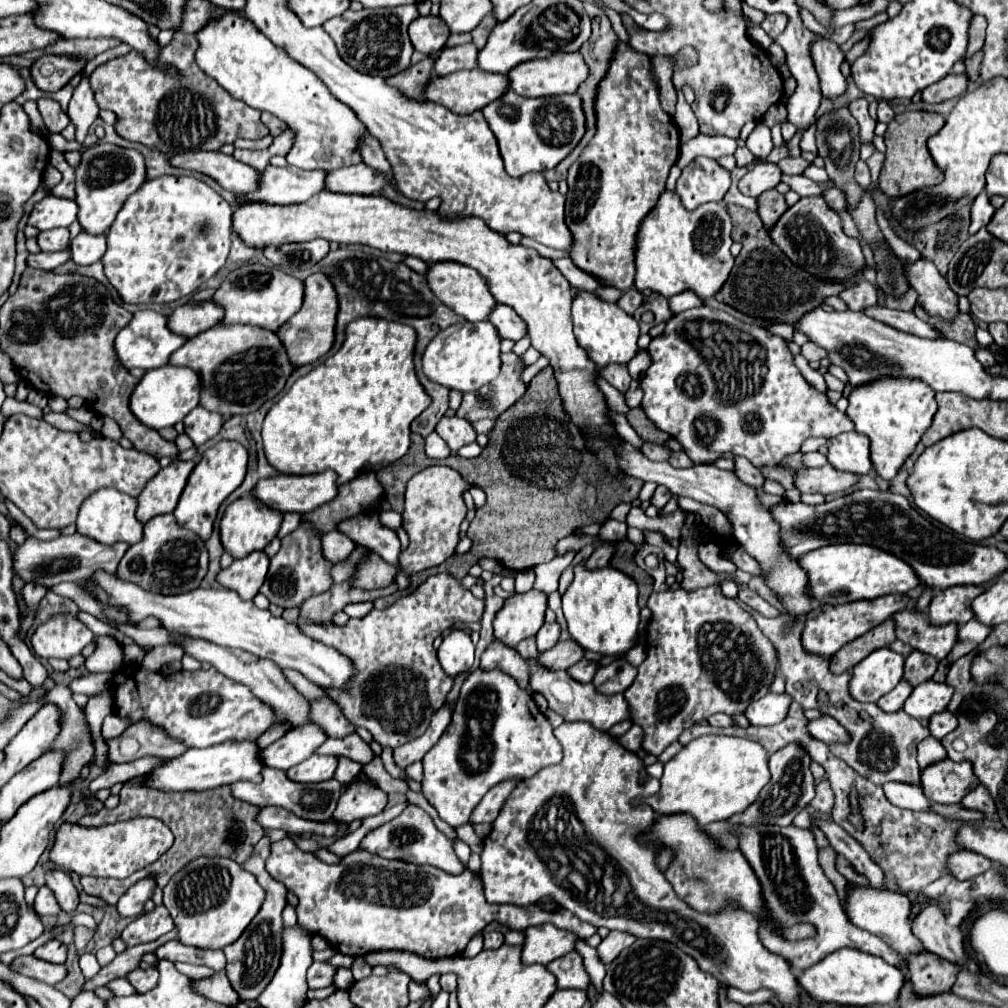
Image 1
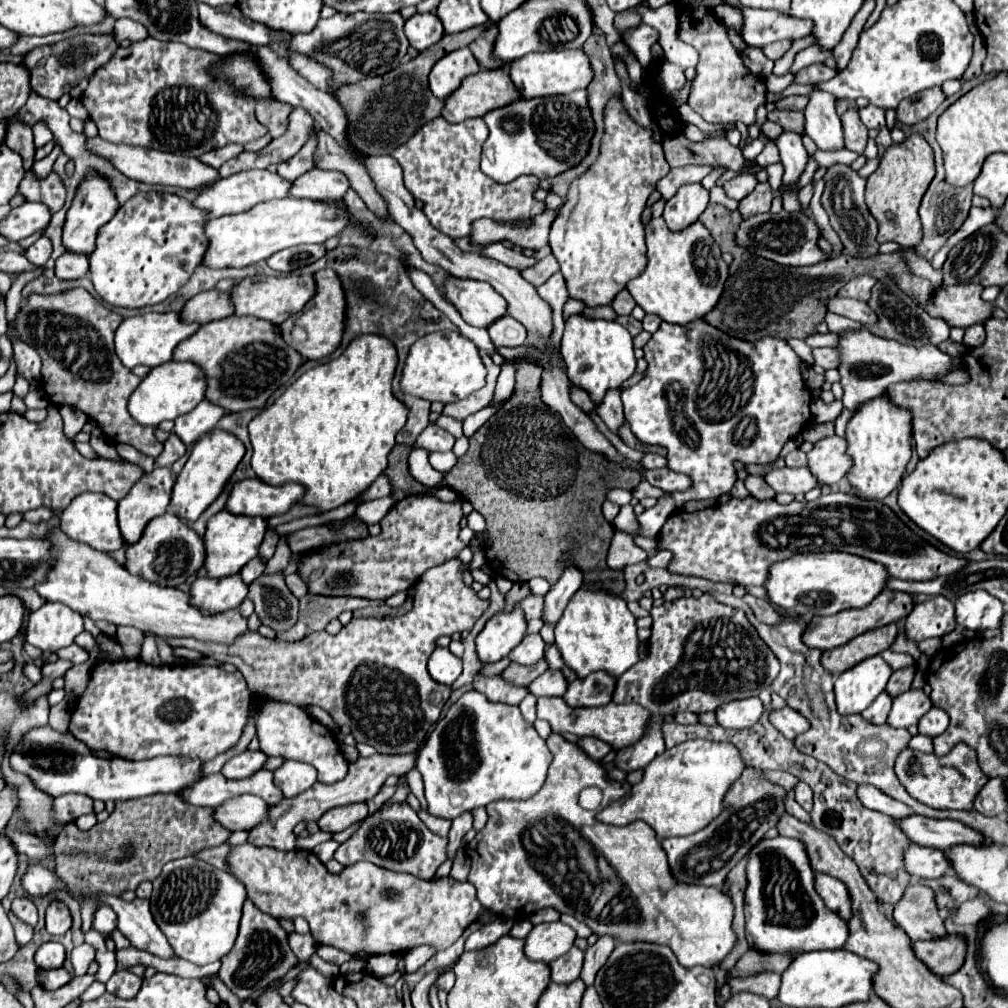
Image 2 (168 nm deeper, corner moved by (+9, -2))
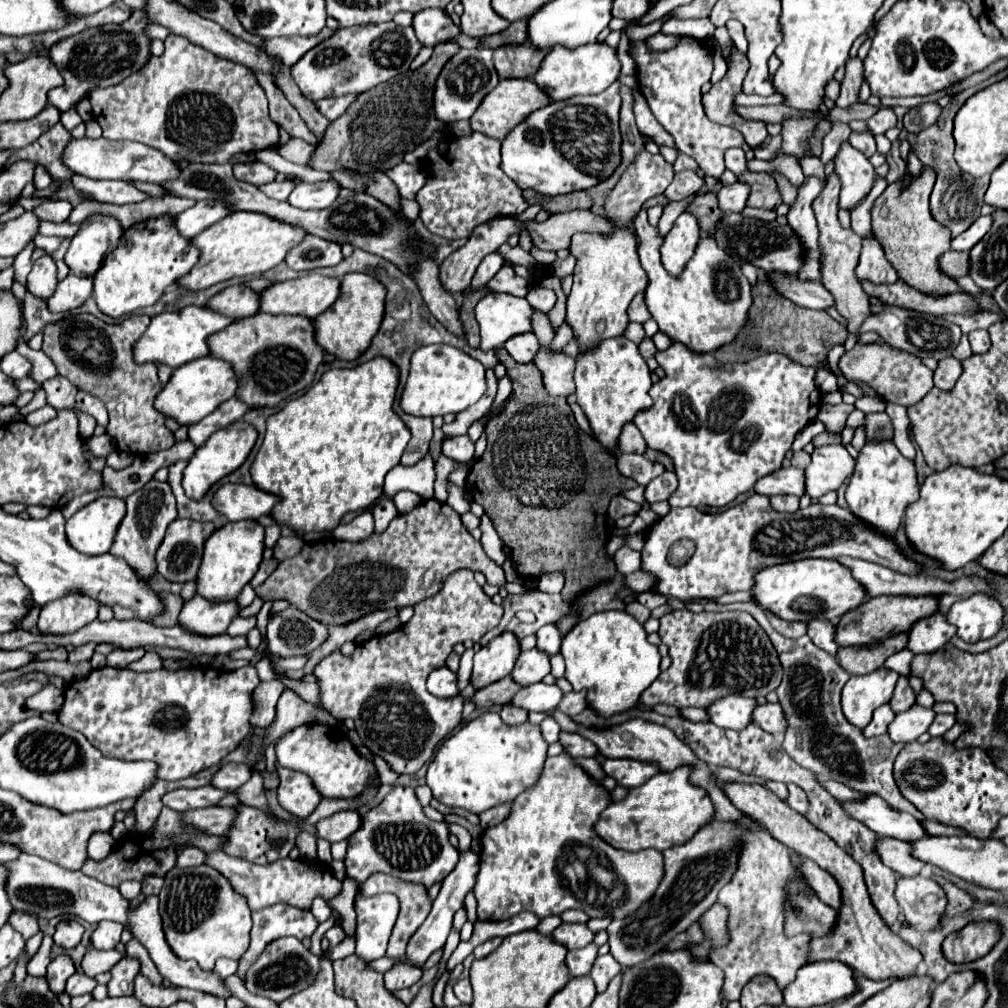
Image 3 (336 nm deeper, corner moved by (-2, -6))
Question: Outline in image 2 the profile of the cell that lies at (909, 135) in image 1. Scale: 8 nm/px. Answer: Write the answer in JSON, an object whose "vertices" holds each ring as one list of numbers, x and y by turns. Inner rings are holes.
{"vertices":[[912,134,906,142,886,150,880,158,878,170,868,178,866,184,866,206,878,222,878,242,896,242,902,248,916,248,922,240,922,226,918,218,918,206,934,178,934,156,928,142]]}

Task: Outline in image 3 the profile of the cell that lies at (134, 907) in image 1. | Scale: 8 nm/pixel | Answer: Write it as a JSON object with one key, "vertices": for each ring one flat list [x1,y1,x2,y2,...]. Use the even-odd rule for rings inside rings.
{"vertices":[[103,920,97,924,97,930,91,936,91,944,97,950,111,950,119,944,121,940,121,932,123,932,123,924,119,922,111,922,111,920]]}

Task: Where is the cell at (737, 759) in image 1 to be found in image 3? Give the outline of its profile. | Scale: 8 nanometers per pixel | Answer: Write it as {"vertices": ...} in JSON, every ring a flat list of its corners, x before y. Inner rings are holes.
{"vertices":[[679,766,673,772,659,772,643,786,631,788,627,798,607,806,595,824,597,834,615,848,637,852,643,848,667,850,685,844,715,816,709,792,691,782,691,768]]}

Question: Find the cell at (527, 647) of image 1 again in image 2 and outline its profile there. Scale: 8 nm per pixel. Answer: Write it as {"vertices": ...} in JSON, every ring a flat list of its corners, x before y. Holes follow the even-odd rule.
{"vertices":[[508,657,503,658,496,663,484,665,481,669,481,673,485,676,493,676,496,674,500,674,506,667,508,667,510,663,511,662]]}

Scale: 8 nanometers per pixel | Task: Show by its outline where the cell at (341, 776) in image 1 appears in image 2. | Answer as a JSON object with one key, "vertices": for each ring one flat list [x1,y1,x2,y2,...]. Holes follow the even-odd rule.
{"vertices":[[264,702,254,712,256,732,260,740,260,750,268,756,282,756,284,760,298,760,312,764,318,770,318,782,334,784,342,780,348,772,348,762,340,750,336,734,330,732,324,724,316,722,304,710,286,702]]}

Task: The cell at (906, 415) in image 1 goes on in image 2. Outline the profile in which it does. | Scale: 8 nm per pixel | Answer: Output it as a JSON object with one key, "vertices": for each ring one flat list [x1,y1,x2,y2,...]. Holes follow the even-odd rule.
{"vertices":[[888,396,868,400,866,404,860,406,858,412,854,412,846,428,848,454,852,458,852,466,846,478,858,498,882,500,892,490,898,488,912,454,910,440,912,440,912,416,908,410,902,410,896,404,892,404]]}

